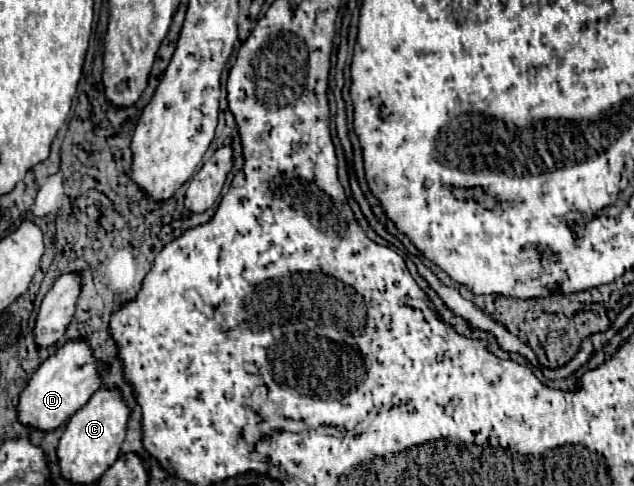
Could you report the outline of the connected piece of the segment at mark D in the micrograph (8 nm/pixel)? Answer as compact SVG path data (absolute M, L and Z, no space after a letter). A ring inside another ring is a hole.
M68 341L54 355L50 355L28 381L16 407L18 421L22 425L28 425L40 431L58 429L82 405L86 405L86 401L92 397L94 391L100 389L100 371L102 367L92 357L92 351L86 345L86 341Z

